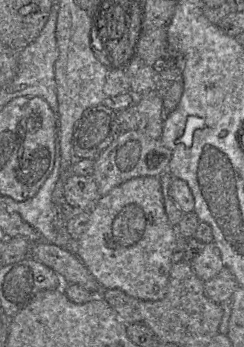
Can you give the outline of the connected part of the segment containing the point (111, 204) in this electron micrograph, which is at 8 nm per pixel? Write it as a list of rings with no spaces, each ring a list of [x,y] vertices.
[[[132,178],[101,197],[89,212],[87,228],[73,251],[103,290],[119,289],[145,301],[161,300],[166,292],[178,234],[165,212],[160,178]]]

